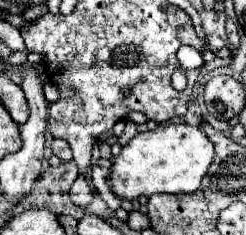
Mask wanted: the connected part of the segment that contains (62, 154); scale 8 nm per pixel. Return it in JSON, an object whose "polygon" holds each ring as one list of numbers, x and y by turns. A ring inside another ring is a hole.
{"polygon":[[54,138,54,140,52,140,52,152,54,152,60,160,64,160,64,162,72,160,72,152,70,152,70,146,66,144,66,140]]}

